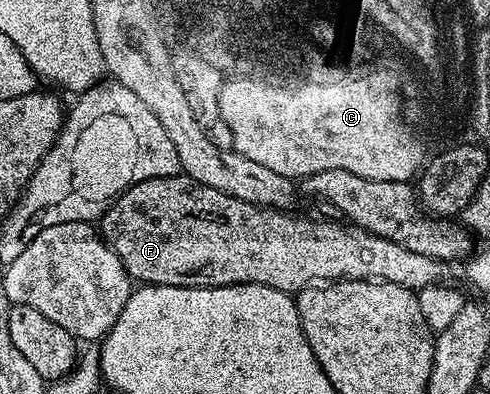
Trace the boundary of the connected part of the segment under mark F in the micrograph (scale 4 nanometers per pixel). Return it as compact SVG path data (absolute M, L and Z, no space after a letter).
M174 175L169 177L149 178L128 186L107 209L101 218L101 236L107 246L121 259L125 271L132 282L143 285L176 285L186 289L216 289L226 285L260 285L273 287L282 293L298 294L300 289L314 286L316 283L330 283L332 281L388 281L397 283L406 289L416 291L424 289L426 285L437 285L444 280L448 266L437 259L429 259L429 255L417 255L417 251L409 251L409 247L401 247L401 243L393 243L393 239L385 239L365 231L359 225L344 224L339 221L314 221L311 217L294 217L294 212L281 209L269 209L261 205L250 205L241 199L233 199L221 191L213 191L213 187L205 187L197 183L192 177Z

